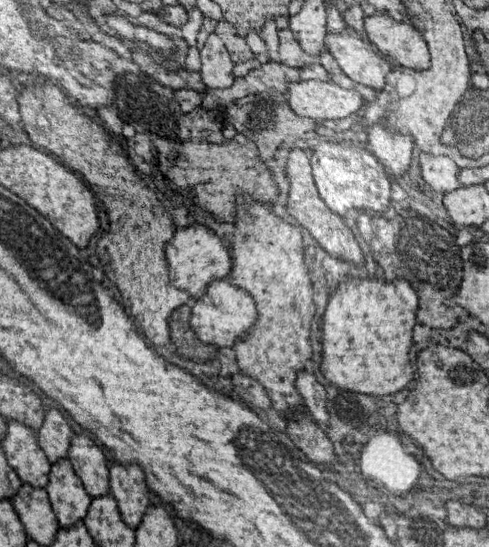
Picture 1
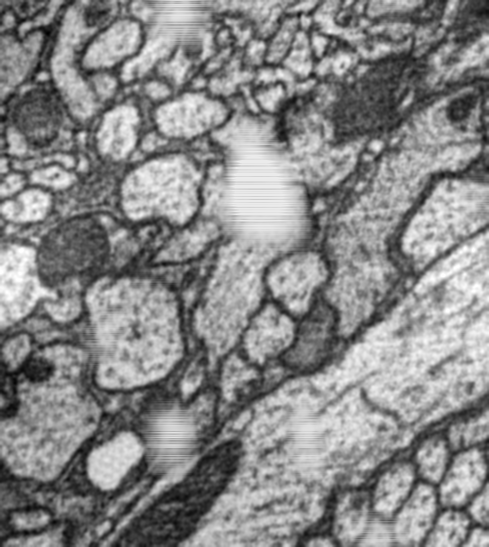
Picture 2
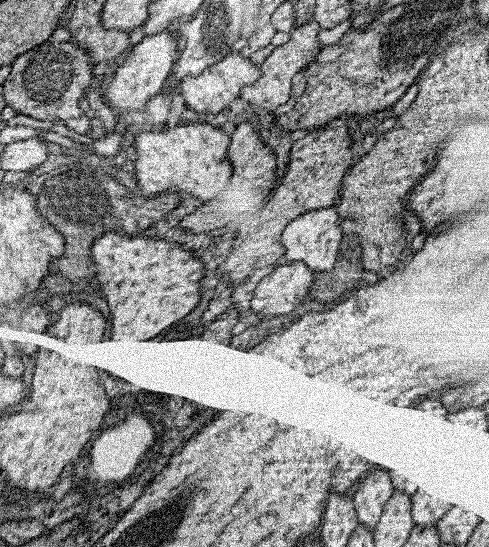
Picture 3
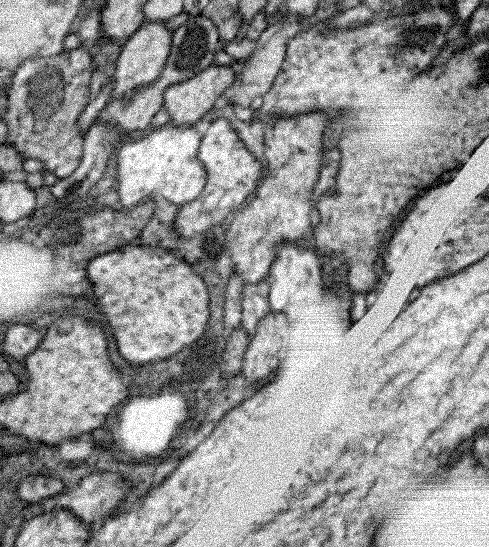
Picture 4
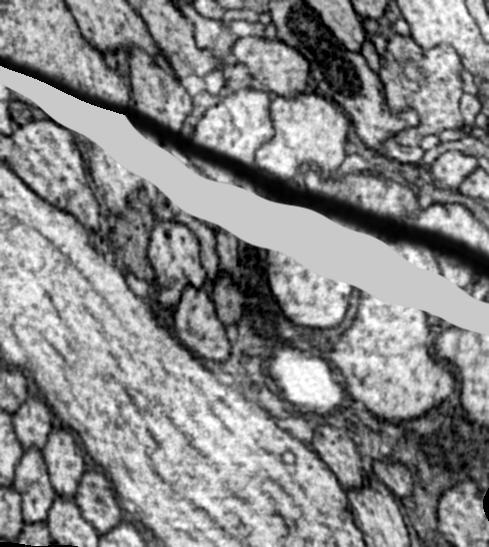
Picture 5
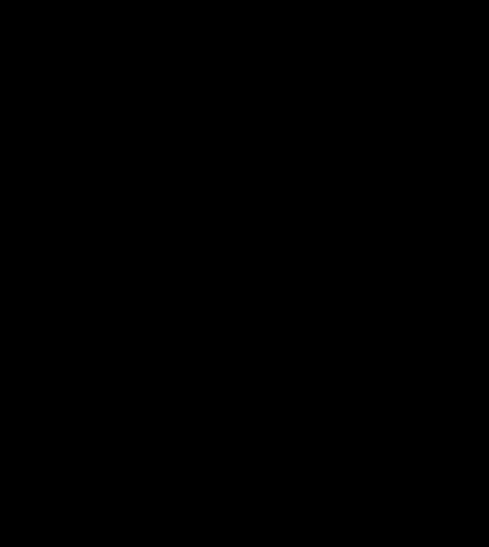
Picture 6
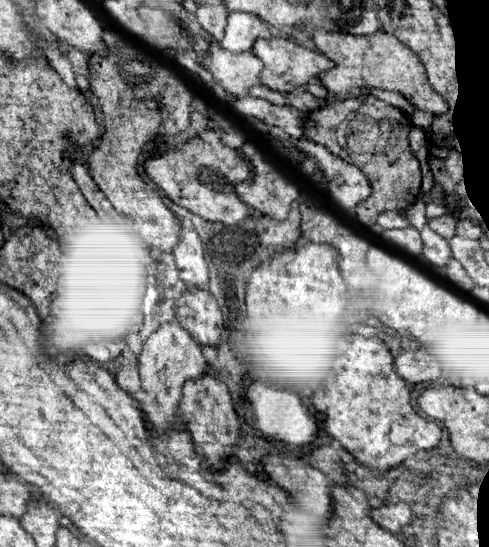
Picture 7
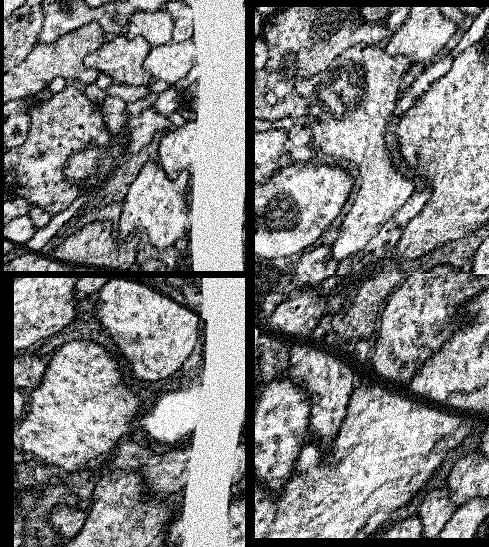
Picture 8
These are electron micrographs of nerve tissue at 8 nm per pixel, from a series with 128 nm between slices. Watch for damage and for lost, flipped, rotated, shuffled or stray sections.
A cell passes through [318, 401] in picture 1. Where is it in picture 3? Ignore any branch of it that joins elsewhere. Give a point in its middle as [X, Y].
[218, 307]

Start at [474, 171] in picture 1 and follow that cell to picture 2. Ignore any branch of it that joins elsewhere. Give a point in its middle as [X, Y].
[11, 183]

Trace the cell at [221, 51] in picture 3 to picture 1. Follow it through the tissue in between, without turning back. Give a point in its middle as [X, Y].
[308, 25]

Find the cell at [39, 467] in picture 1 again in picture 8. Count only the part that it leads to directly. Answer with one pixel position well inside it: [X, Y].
[480, 529]

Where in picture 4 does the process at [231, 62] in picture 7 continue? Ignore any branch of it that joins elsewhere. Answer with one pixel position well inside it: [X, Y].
[146, 55]

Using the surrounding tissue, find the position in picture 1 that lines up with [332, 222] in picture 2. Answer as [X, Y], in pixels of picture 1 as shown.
[173, 212]

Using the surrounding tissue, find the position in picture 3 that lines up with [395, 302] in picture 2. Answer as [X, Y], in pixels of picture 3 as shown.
[412, 253]

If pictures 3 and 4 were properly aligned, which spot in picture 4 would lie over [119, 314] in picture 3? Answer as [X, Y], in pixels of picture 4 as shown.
[115, 333]

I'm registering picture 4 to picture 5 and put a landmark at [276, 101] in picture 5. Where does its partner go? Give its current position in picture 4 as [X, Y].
[202, 129]

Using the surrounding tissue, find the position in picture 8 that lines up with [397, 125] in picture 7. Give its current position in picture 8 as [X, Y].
[21, 120]

